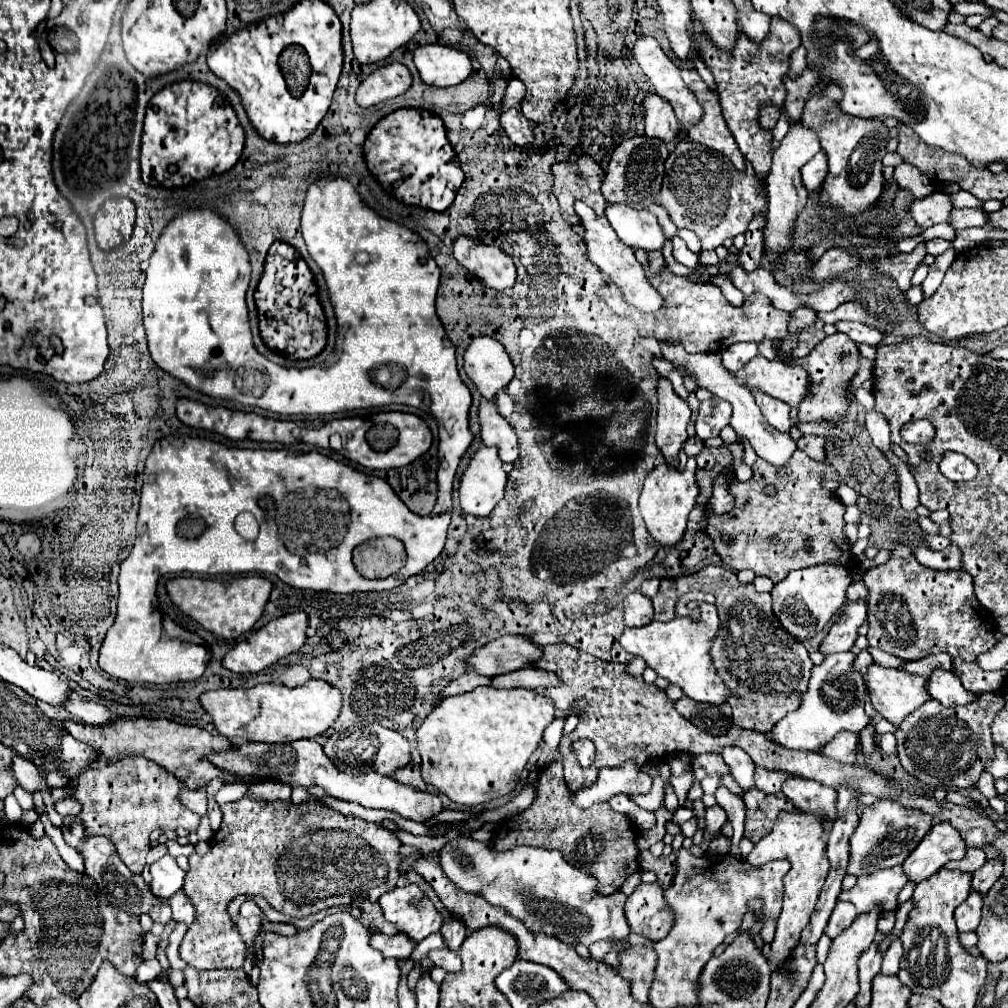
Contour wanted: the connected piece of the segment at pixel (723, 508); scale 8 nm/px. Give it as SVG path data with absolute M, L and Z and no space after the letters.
M721 475L713 485L713 495L711 495L709 507L715 513L727 513L733 507L733 495L727 491L727 479L729 479L729 475Z

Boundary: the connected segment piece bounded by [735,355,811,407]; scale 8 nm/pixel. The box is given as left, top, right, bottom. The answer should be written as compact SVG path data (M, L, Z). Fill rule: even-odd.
M755 355L743 371L737 371L739 377L747 387L757 387L759 391L781 399L793 407L797 407L811 389L811 377L801 365L787 365L781 361L769 361L761 355Z

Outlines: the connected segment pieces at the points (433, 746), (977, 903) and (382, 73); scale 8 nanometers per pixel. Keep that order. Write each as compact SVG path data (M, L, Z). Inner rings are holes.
M475 687L469 693L441 699L417 729L417 743L421 753L423 781L433 785L459 805L479 805L515 791L517 781L537 745L543 739L545 727L555 719L553 701L531 689L497 689Z
M971 891L971 895L955 909L955 921L959 931L975 931L981 921L983 895L979 891Z
M391 63L385 67L379 67L373 71L363 83L357 87L357 105L359 107L371 107L381 101L399 97L405 93L411 85L411 73L401 63Z

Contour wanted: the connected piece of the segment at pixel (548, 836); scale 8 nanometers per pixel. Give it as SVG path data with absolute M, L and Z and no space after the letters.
M555 761L547 765L537 779L537 797L529 809L513 815L499 823L493 847L497 851L507 851L515 845L535 845L535 847L573 847L575 865L591 871L591 875L601 885L601 895L611 895L621 889L623 881L639 871L639 847L637 847L637 827L625 813L613 811L609 803L597 803L589 809L573 805L573 791L567 787L563 777L563 763Z

